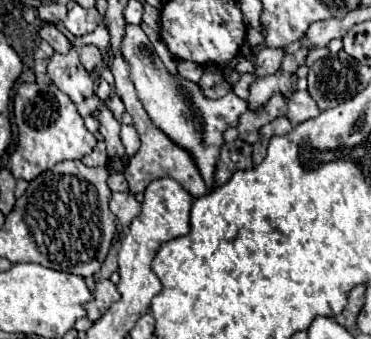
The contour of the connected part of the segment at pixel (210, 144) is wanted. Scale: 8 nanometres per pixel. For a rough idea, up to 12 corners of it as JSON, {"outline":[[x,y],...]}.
{"outline":[[139,26],[121,52],[149,118],[211,190],[247,102],[169,74]]}

